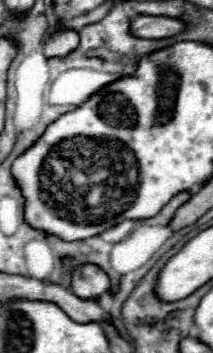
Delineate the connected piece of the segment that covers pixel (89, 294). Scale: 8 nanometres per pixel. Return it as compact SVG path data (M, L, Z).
M81 265L73 269L71 291L83 301L95 301L103 293L111 293L111 283L107 273L97 265Z

